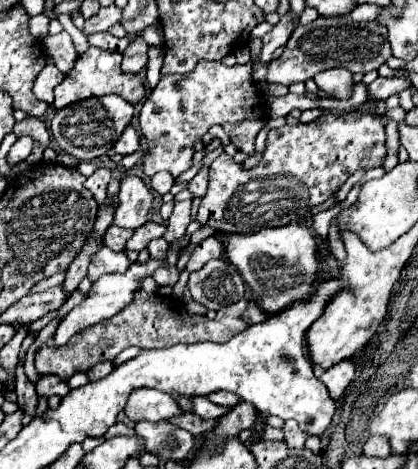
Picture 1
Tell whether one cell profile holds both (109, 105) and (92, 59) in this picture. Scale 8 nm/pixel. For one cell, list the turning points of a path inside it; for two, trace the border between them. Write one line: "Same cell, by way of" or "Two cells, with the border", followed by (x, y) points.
Two cells, with the border (57, 110), (75, 105), (75, 102), (87, 100), (87, 98), (106, 95), (120, 96), (134, 105)

